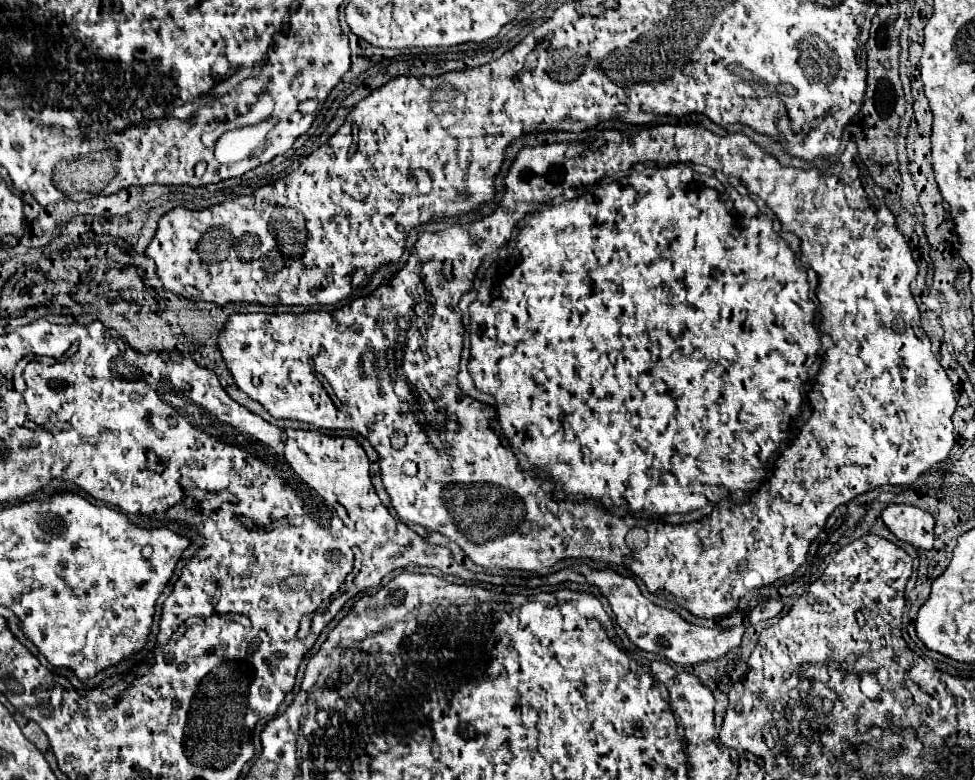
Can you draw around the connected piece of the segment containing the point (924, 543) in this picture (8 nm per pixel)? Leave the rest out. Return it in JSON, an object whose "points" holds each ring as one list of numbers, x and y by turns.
{"points":[[889,504,881,512,881,518,885,526,901,542,913,544,915,548,923,548,923,550,933,548,935,520,927,510,921,510,917,506,907,506,907,504]]}

